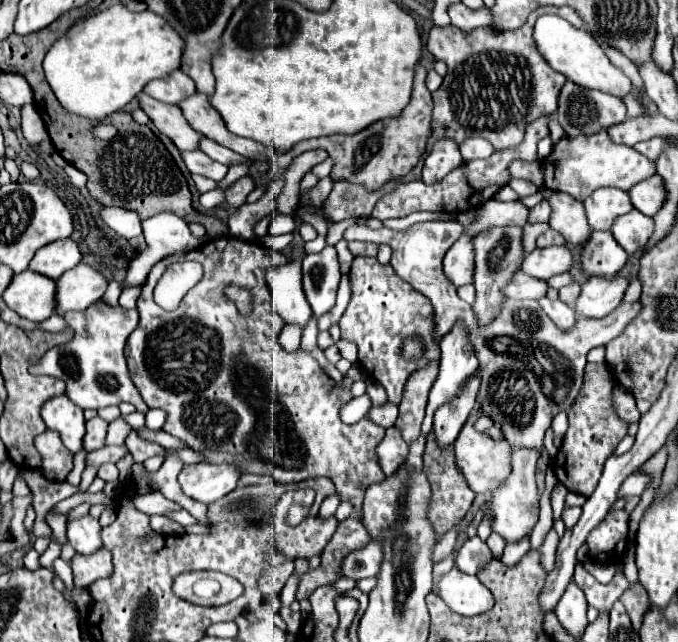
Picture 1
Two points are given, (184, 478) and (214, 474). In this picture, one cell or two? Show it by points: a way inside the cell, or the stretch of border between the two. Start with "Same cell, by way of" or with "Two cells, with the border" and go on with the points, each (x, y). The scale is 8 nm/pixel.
Same cell, by way of (199, 471)

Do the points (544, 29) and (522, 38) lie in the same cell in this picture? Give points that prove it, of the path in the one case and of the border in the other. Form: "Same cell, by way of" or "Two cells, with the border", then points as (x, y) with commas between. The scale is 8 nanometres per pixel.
Two cells, with the border (553, 69), (546, 63), (544, 58), (541, 58), (533, 40), (533, 28), (538, 17), (545, 14), (559, 15), (573, 26), (584, 28)

